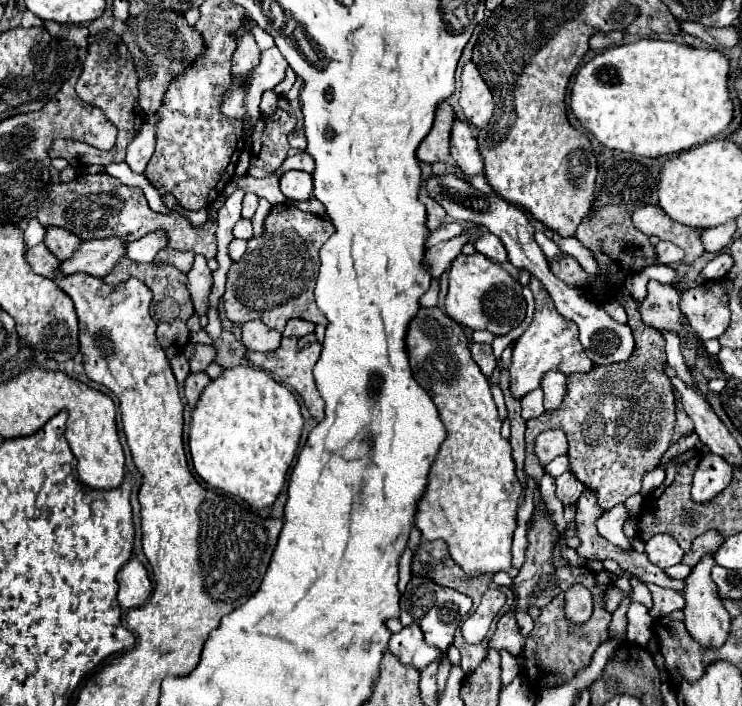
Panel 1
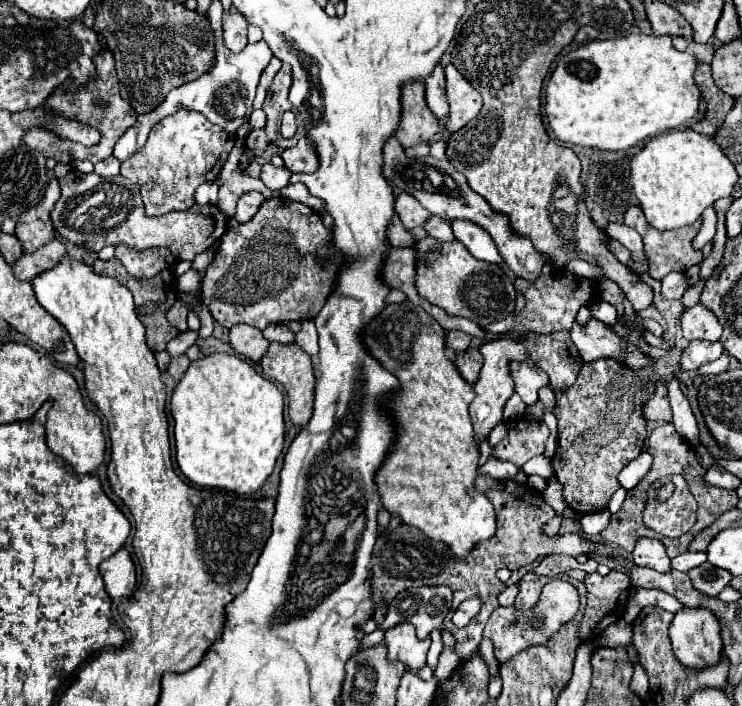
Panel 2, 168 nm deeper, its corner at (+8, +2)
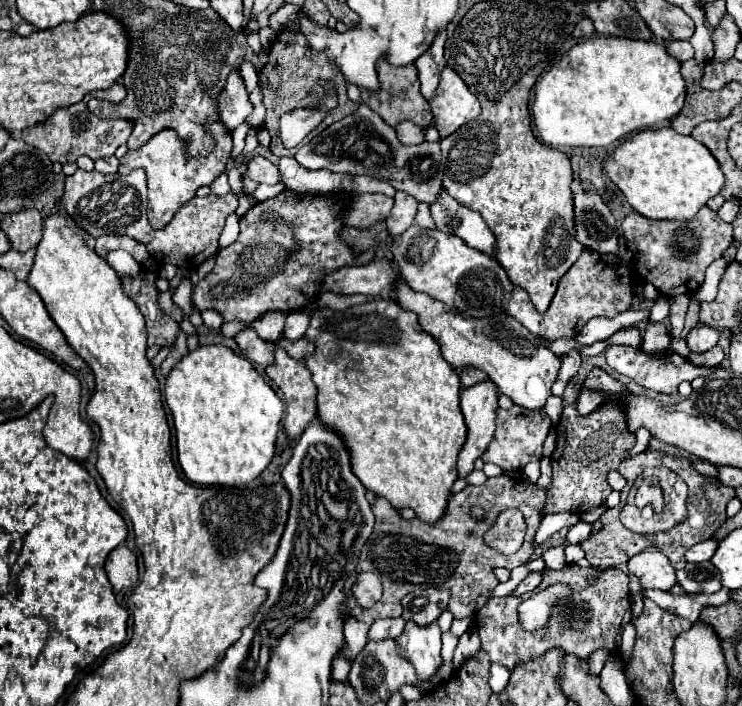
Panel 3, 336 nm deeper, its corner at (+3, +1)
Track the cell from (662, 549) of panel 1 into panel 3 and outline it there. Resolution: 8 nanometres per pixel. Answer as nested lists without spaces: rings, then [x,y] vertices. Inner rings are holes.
[[[649,546],[637,556],[633,556],[627,568],[629,568],[629,574],[635,574],[637,578],[641,578],[643,588],[669,590],[675,584],[675,568],[667,560],[667,556],[655,546]]]

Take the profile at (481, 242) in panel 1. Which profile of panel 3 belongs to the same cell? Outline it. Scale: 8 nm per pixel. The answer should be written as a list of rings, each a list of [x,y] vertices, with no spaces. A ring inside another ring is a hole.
[[[441,192],[441,198],[437,204],[433,204],[431,214],[439,230],[445,230],[447,234],[457,234],[467,246],[473,246],[475,250],[481,250],[483,254],[495,258],[495,236],[475,210],[461,206],[449,194]]]

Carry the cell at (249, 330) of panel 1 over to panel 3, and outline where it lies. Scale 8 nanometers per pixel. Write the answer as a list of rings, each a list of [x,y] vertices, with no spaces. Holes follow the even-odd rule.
[[[253,328],[241,330],[241,332],[235,336],[235,342],[239,344],[241,352],[243,352],[251,362],[261,364],[263,368],[273,362],[273,352],[271,352],[269,342],[265,342],[263,338],[259,338]]]

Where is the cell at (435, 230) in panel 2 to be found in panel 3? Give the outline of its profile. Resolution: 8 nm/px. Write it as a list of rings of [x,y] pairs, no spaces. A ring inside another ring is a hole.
[[[419,202],[417,211],[417,224],[423,226],[423,228],[437,228],[435,226],[435,220],[431,218],[431,212],[429,212],[429,205],[423,202]]]

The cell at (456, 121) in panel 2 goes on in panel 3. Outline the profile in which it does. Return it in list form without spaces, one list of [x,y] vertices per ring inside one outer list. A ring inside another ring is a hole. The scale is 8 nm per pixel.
[[[445,66],[441,72],[437,98],[429,100],[429,104],[435,116],[435,128],[439,130],[441,138],[453,134],[481,112],[481,102],[477,96],[449,66]]]

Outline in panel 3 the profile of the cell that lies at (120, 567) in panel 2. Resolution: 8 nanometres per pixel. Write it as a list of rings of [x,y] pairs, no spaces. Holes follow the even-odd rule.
[[[125,544],[117,546],[109,554],[105,562],[105,570],[115,592],[127,592],[127,590],[133,590],[133,586],[137,586],[137,580],[139,580],[137,556]]]

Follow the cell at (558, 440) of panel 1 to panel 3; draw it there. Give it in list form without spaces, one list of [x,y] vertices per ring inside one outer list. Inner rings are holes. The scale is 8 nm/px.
[[[513,406],[511,410],[497,410],[497,432],[493,442],[489,444],[487,452],[481,456],[483,462],[493,462],[503,470],[519,470],[533,460],[541,460],[543,456],[543,442],[549,434],[551,420],[545,410],[525,410],[521,406]]]

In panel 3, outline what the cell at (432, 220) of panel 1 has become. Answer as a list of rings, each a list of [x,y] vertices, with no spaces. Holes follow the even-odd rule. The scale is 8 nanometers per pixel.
[[[403,192],[395,194],[395,206],[391,210],[391,216],[387,218],[387,230],[391,236],[403,234],[405,230],[409,230],[409,226],[415,224],[417,204],[419,202],[411,194],[403,194]]]

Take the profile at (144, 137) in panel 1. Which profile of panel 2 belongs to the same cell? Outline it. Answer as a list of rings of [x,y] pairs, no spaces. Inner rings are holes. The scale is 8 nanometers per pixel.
[[[214,1],[208,11],[206,11],[210,23],[212,23],[212,29],[216,33],[216,53],[218,53],[218,61],[216,65],[212,67],[210,73],[202,75],[200,79],[196,81],[190,81],[190,83],[184,83],[180,85],[178,89],[172,89],[166,97],[166,101],[162,105],[158,105],[152,113],[146,113],[146,115],[138,115],[138,121],[118,139],[118,143],[114,145],[114,157],[118,161],[124,161],[128,159],[130,155],[136,153],[136,149],[140,149],[144,143],[146,143],[146,137],[150,133],[150,129],[160,121],[164,119],[166,115],[170,113],[176,113],[178,107],[184,107],[184,109],[194,109],[194,111],[200,111],[202,115],[206,115],[206,119],[214,125],[220,125],[222,129],[226,131],[236,131],[238,127],[246,125],[248,123],[248,117],[252,113],[252,101],[254,101],[254,95],[256,95],[256,85],[258,85],[258,79],[264,71],[264,67],[270,63],[272,59],[272,51],[270,47],[264,43],[264,41],[258,41],[256,45],[248,45],[246,51],[242,53],[232,53],[224,41],[222,41],[222,3],[220,1]]]

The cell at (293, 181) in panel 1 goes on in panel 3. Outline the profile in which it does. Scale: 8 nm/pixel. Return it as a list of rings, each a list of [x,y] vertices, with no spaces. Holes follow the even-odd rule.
[[[255,156],[253,160],[247,162],[247,176],[259,184],[279,184],[281,174],[275,164],[271,164],[263,156]]]

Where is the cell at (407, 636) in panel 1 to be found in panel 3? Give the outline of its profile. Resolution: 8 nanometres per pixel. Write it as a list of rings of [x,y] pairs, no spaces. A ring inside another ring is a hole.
[[[407,622],[403,634],[397,638],[397,644],[405,658],[415,666],[421,680],[427,680],[437,666],[441,666],[441,632],[437,622],[433,622],[433,626],[417,626],[415,622]]]

